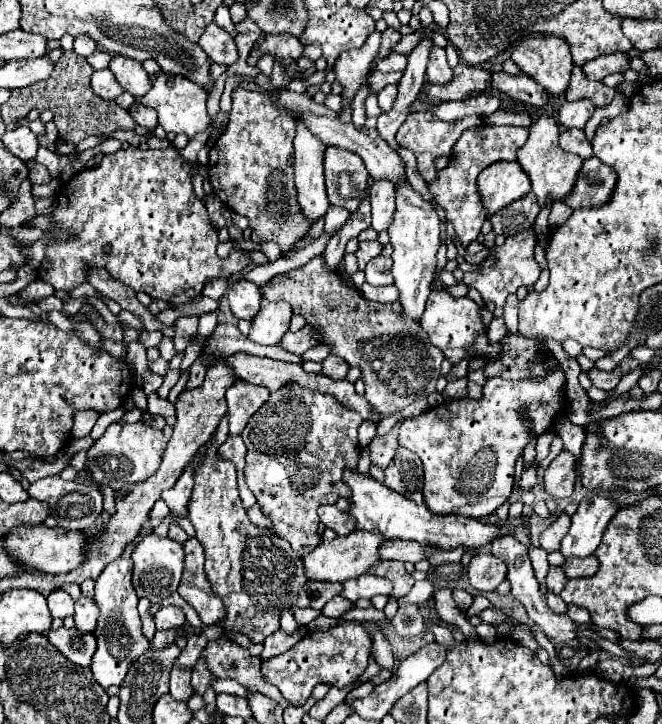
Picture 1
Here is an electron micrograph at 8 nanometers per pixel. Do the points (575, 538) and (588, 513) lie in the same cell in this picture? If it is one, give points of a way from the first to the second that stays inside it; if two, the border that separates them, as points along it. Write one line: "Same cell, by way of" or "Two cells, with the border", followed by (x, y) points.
Same cell, by way of (586, 527)

